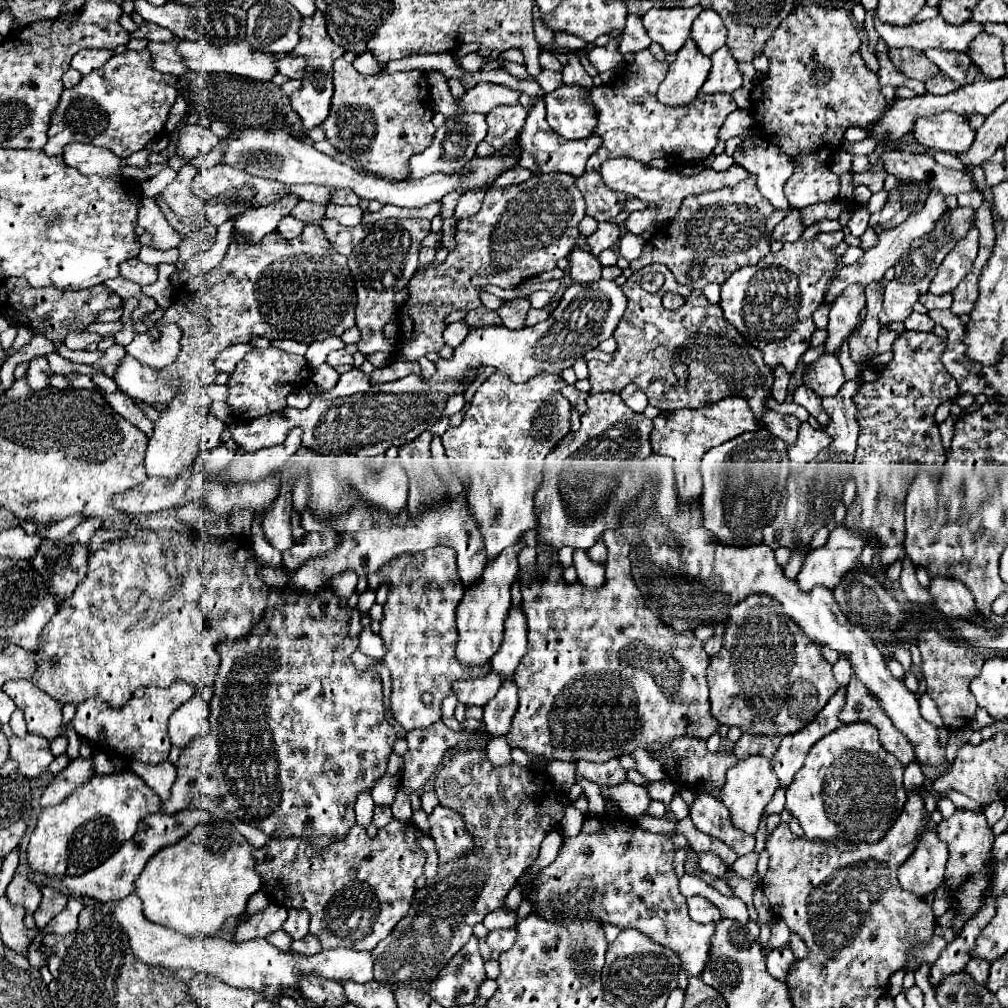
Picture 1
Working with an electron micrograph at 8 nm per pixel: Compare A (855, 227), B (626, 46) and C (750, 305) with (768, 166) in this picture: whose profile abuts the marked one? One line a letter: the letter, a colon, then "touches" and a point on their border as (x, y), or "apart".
A: apart
B: apart
C: apart

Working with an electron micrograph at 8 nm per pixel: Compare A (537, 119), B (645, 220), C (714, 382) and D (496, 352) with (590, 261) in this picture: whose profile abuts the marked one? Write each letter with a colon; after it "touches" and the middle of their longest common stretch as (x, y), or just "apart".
A: apart
B: apart
C: apart
D: touches (585, 284)

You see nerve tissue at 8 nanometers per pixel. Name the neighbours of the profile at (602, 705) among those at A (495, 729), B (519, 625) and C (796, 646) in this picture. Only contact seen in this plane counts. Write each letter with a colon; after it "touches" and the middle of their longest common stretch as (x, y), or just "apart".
A: touches (516, 708)
B: touches (526, 641)
C: touches (708, 693)

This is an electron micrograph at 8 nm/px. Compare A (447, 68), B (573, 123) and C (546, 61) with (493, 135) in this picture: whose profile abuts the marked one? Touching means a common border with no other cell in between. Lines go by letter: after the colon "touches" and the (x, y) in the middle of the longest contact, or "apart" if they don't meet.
A: apart
B: apart
C: apart

